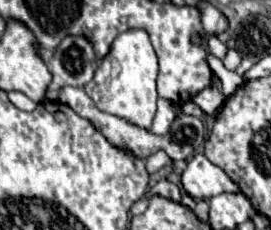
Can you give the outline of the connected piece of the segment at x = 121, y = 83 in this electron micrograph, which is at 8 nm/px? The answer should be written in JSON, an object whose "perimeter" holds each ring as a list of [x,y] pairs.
{"perimeter":[[[132,29],[116,37],[110,53],[102,59],[90,83],[86,83],[84,91],[96,103],[96,107],[104,113],[126,119],[132,125],[150,129],[154,113],[156,113],[156,75],[158,75],[158,59],[150,45],[146,31]]]}

